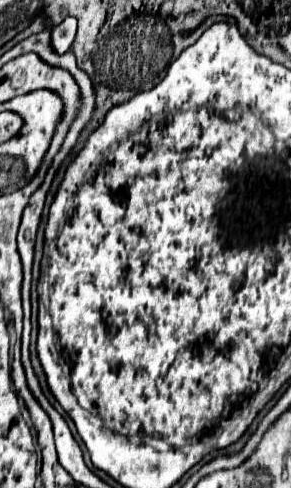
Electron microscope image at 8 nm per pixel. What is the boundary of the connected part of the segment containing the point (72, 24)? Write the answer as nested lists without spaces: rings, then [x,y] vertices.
[[[68,16],[62,24],[52,28],[52,46],[54,46],[54,50],[58,50],[62,54],[72,46],[72,42],[76,38],[76,26],[78,26],[78,20],[74,16]]]

